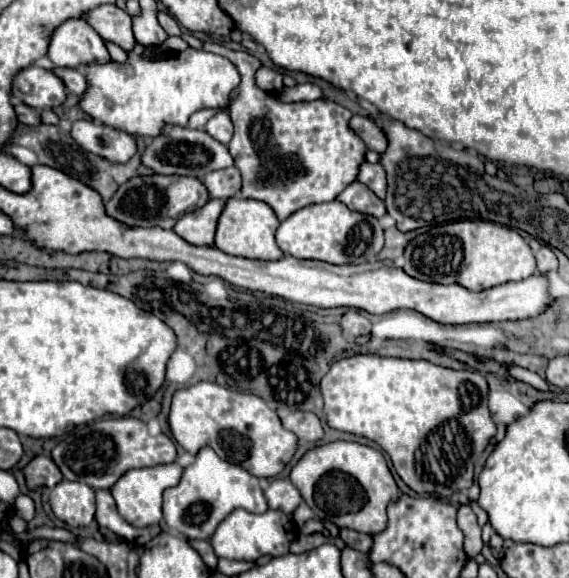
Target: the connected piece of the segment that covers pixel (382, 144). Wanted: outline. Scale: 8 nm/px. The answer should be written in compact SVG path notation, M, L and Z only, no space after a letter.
M354 115L350 119L350 129L364 141L364 145L376 153L384 153L386 151L386 135L382 133L382 129L368 117L362 115Z

